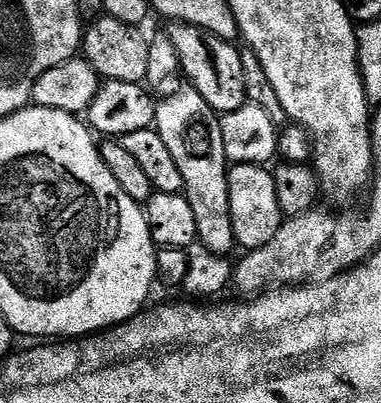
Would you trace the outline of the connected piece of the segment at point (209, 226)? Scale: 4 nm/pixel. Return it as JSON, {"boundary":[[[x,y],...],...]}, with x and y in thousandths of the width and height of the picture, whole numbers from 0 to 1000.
{"boundary":[[[483,208],[446,243],[425,243],[404,278],[404,313],[420,347],[451,377],[451,397],[483,437],[483,479],[514,533],[520,600],[562,630],[601,633],[619,603],[609,576],[609,536],[598,496],[598,404],[588,377],[580,290],[541,256],[514,218]]]}

